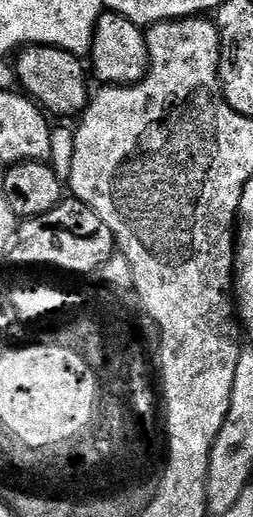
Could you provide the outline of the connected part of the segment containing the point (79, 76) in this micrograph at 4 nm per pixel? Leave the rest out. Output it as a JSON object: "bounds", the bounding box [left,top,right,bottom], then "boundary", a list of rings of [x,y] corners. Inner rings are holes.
{"bounds":[16,46,92,118],"boundary":[[[27,46],[17,55],[16,82],[29,94],[47,115],[59,114],[62,118],[81,115],[86,109],[92,89],[86,83],[88,70],[82,67],[83,59],[79,55],[61,50],[55,46]],[[19,57],[19,58],[18,58]]]}

